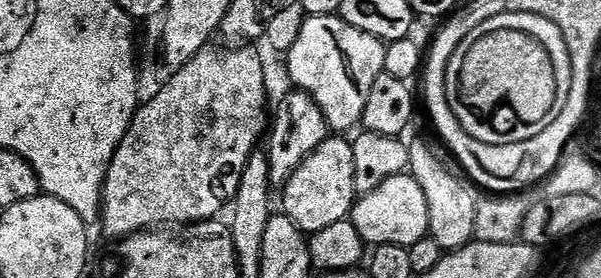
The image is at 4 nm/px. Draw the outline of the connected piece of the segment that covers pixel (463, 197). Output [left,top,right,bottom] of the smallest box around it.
[408,143,476,252]

